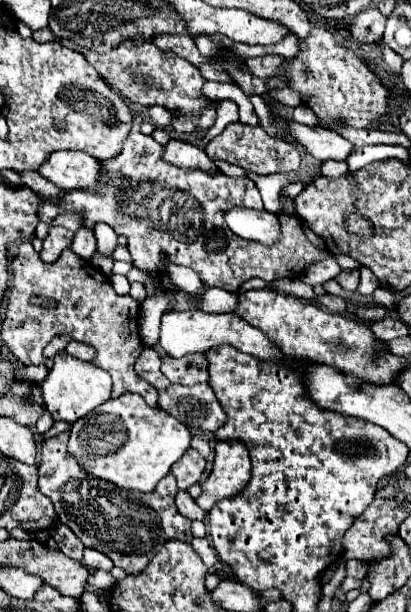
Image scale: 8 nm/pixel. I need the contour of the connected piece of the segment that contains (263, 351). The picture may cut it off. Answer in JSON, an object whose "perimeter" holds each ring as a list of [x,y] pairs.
{"perimeter":[[[184,310],[184,312],[166,312],[162,316],[162,326],[160,326],[160,344],[166,350],[168,356],[172,358],[182,358],[186,354],[194,354],[194,352],[206,352],[214,346],[220,344],[232,344],[238,350],[252,354],[260,360],[278,360],[280,352],[278,348],[268,340],[268,336],[250,326],[248,322],[244,322],[242,318],[238,318],[236,314],[204,314],[200,310]]]}

